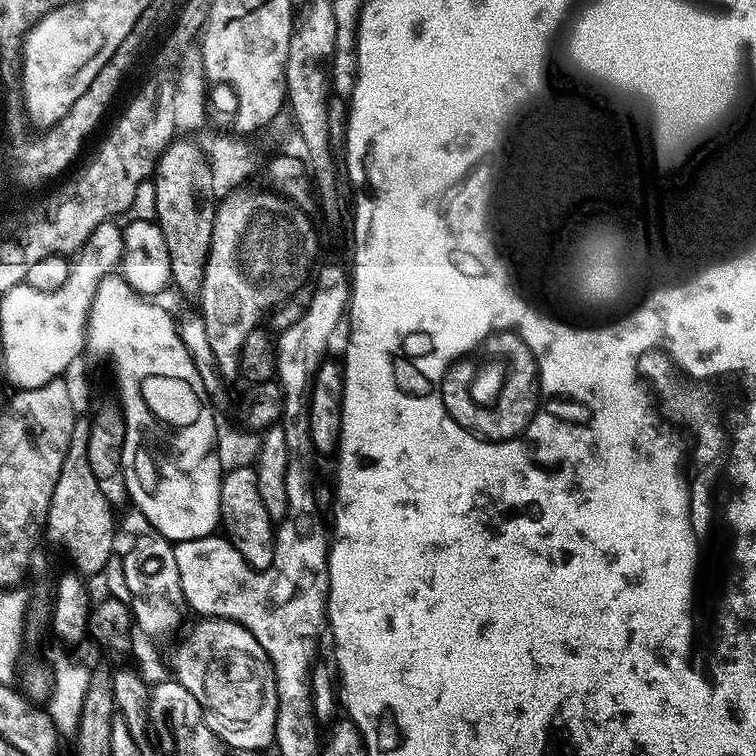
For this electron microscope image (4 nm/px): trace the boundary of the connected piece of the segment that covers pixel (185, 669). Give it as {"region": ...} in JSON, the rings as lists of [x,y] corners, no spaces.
{"region":[[[206,618],[198,623],[179,646],[174,656],[175,679],[193,694],[203,720],[225,747],[236,750],[262,750],[275,743],[277,724],[277,688],[273,663],[258,640],[241,624]]]}

